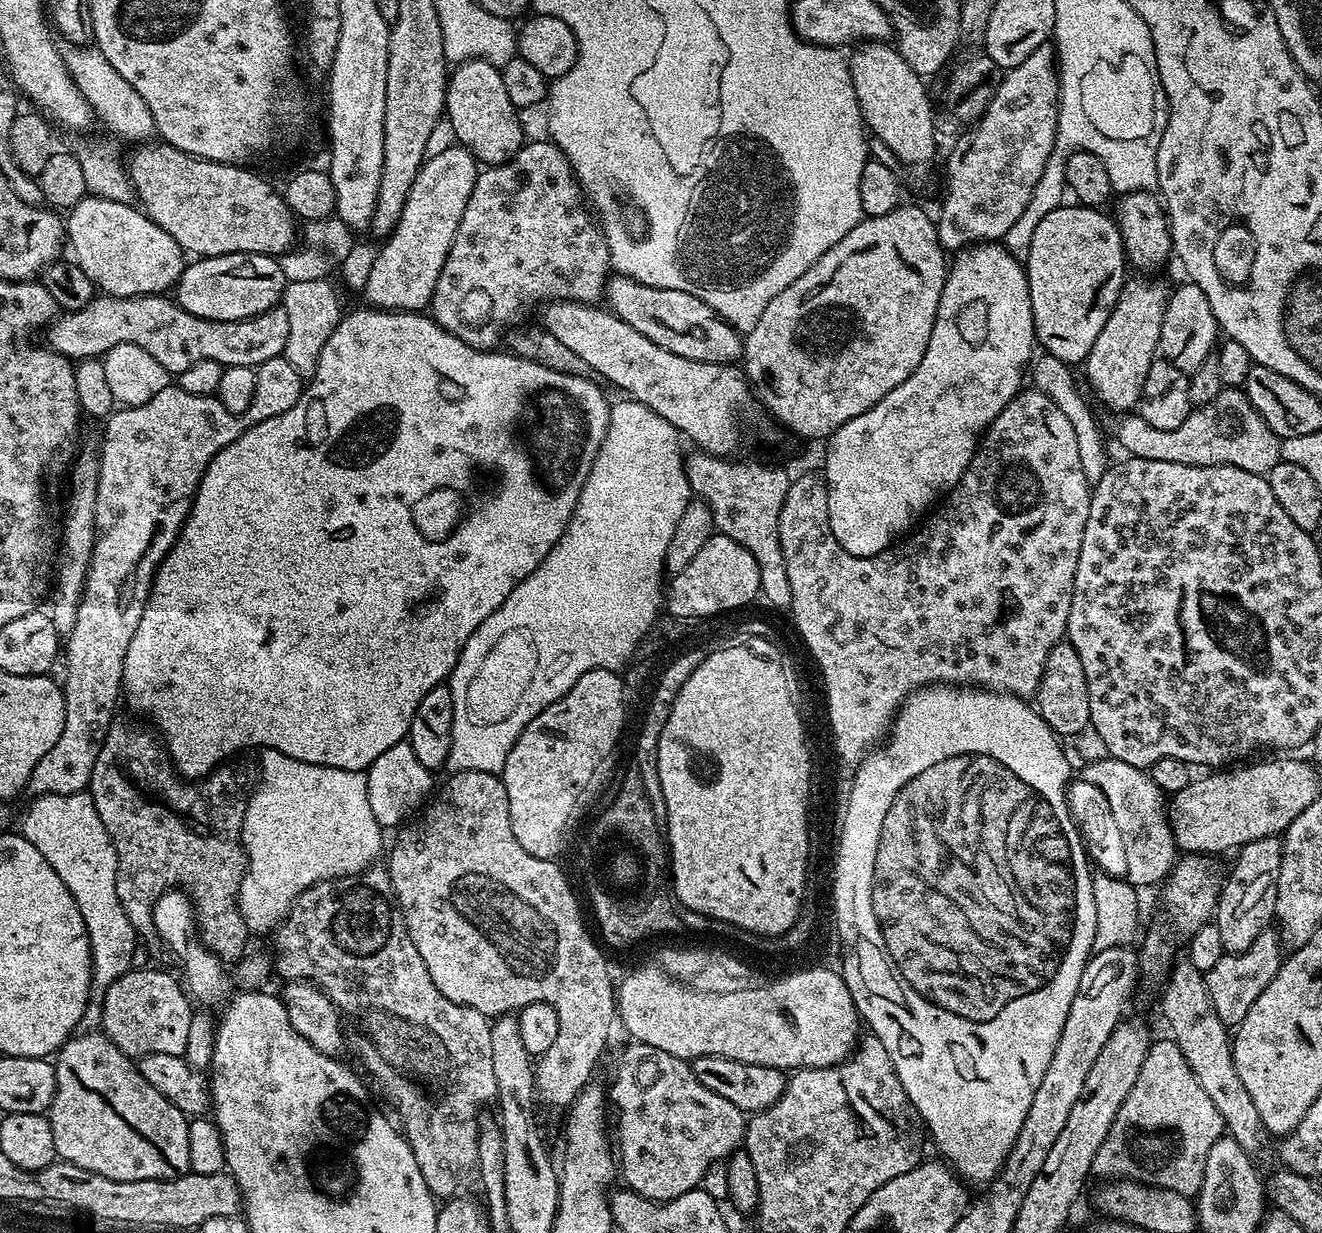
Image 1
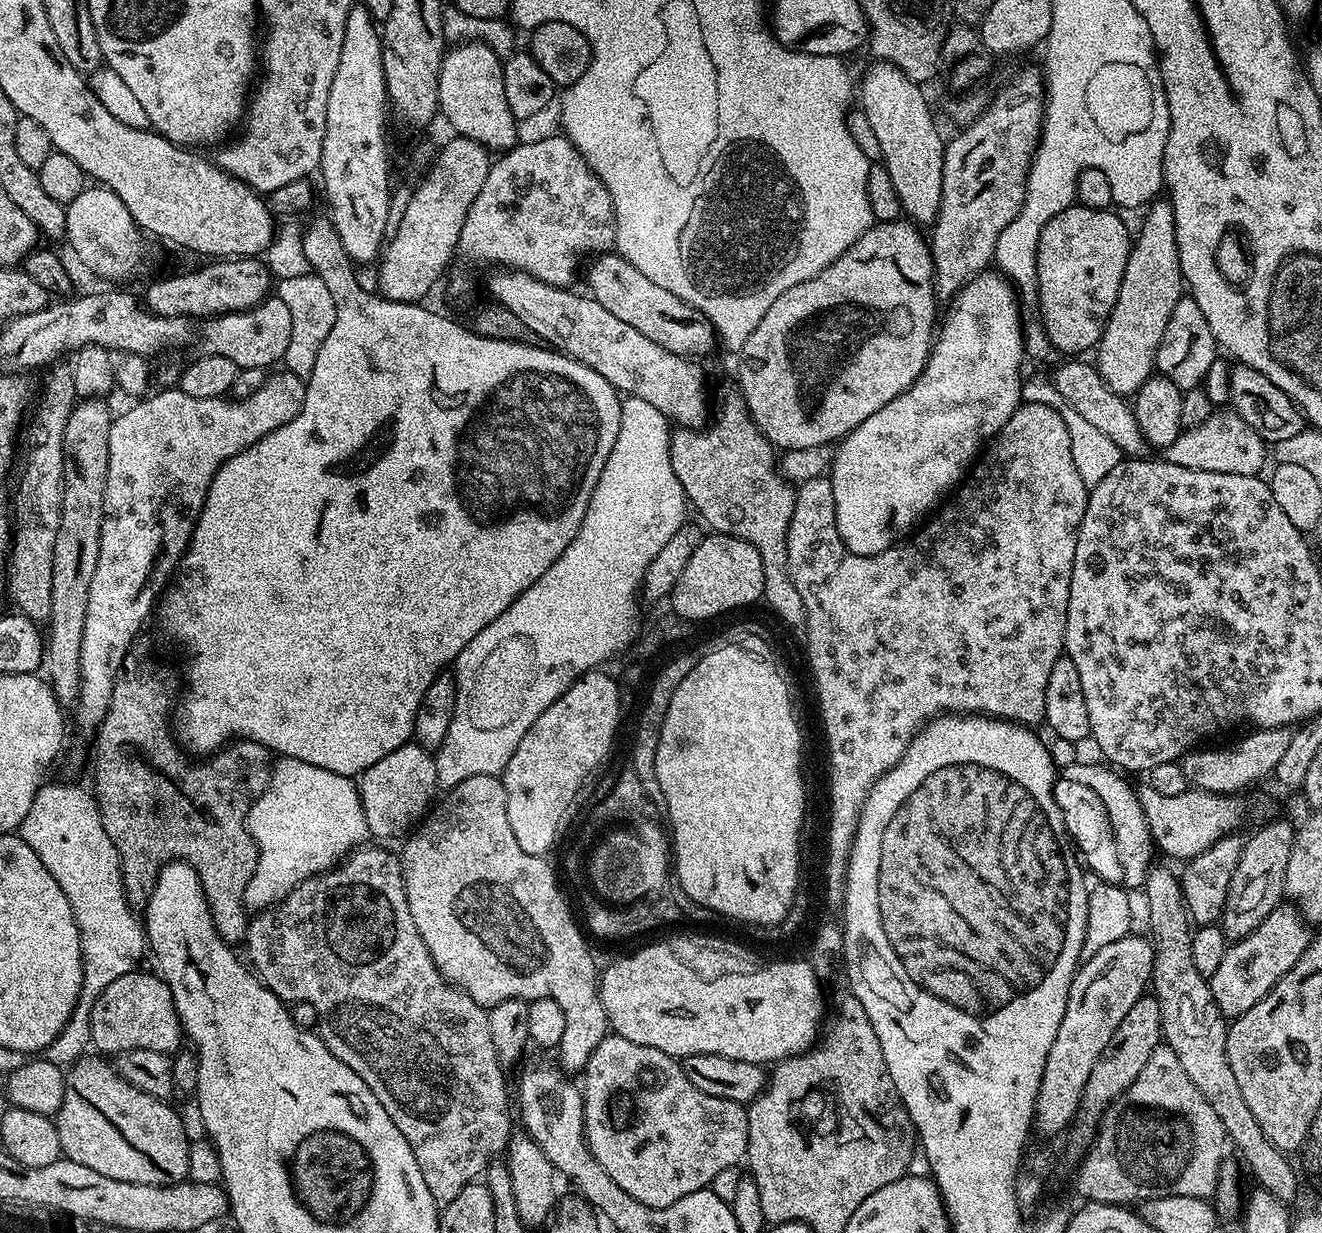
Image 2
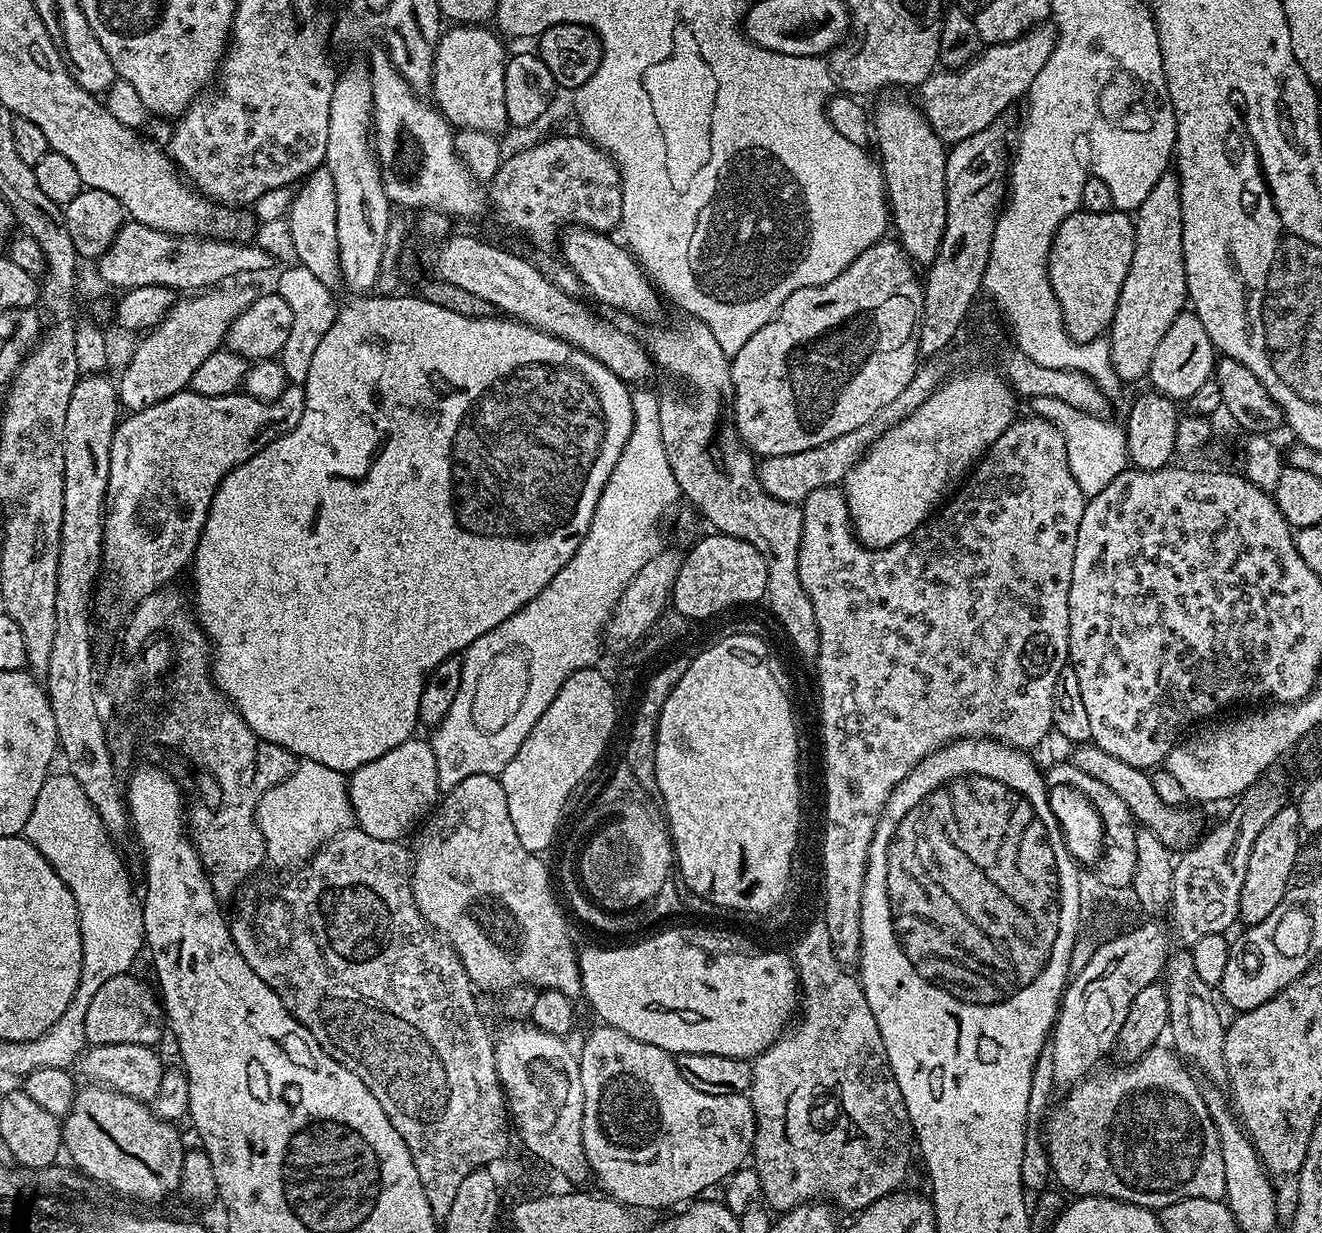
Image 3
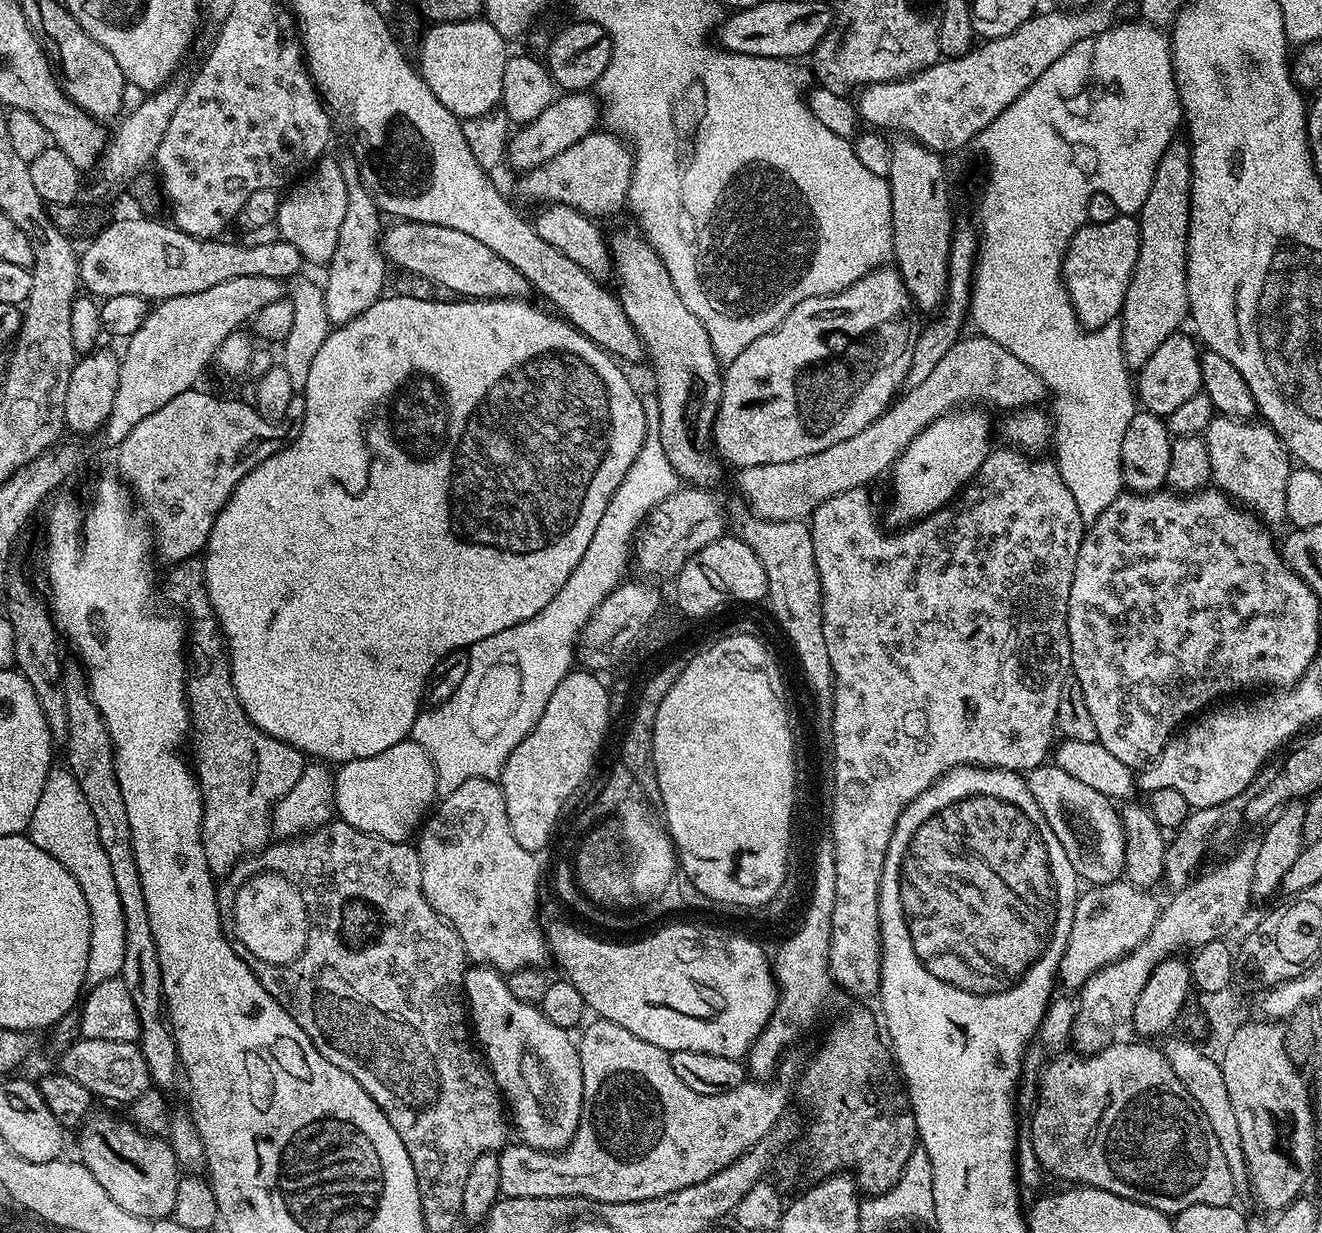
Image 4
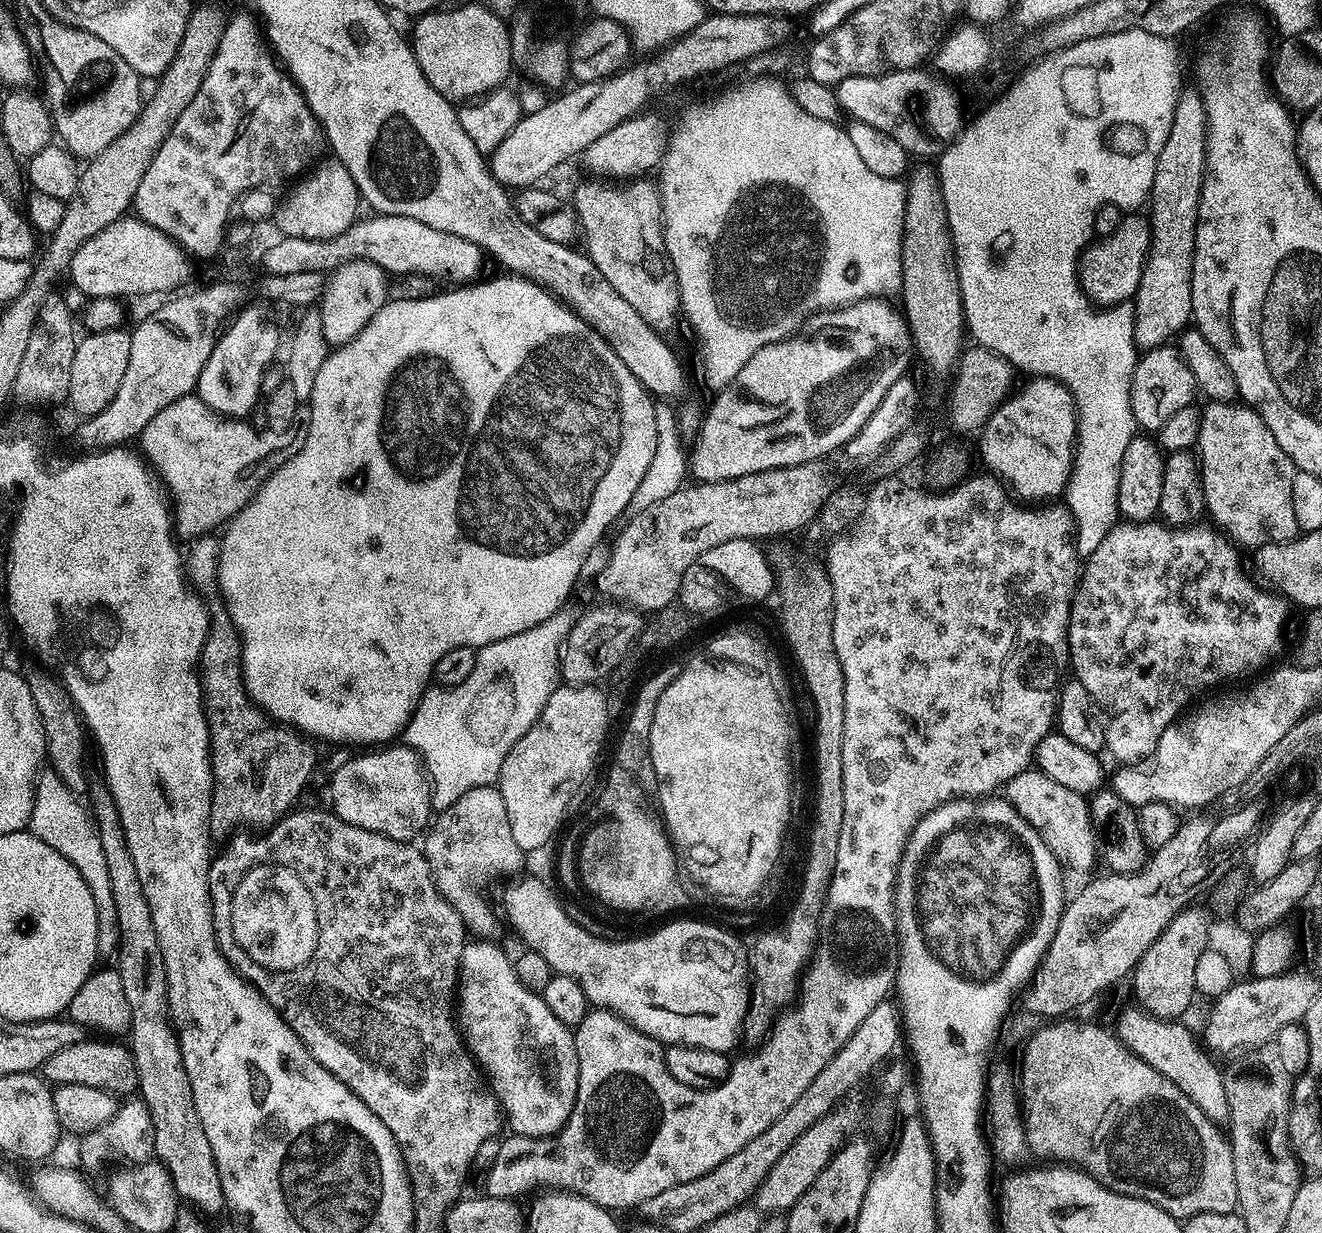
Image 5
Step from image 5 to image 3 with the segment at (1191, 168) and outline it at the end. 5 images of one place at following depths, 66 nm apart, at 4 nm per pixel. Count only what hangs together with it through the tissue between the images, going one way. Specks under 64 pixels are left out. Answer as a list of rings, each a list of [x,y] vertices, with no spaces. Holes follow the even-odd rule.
[[[1169,170],[1154,182],[1150,194],[1142,201],[1142,206],[1134,210],[1134,258],[1130,262],[1130,270],[1126,274],[1126,282],[1122,282],[1122,294],[1118,294],[1118,306],[1114,310],[1112,327],[1106,333],[1110,346],[1110,362],[1116,371],[1115,379],[1144,380],[1150,370],[1150,362],[1154,362],[1154,350],[1158,350],[1158,342],[1162,342],[1166,330],[1170,330],[1174,318],[1185,311],[1189,303],[1186,286],[1186,266],[1182,254],[1182,198],[1180,197],[1180,179],[1175,171]]]

